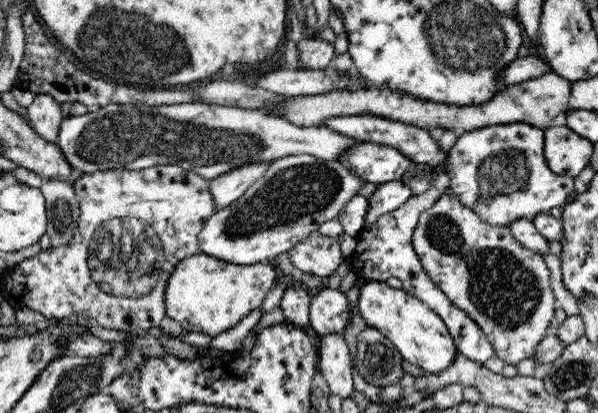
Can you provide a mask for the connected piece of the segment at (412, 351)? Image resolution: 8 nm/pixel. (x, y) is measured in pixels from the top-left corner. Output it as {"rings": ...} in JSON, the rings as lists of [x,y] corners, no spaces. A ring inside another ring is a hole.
{"rings":[[[364,279],[363,286],[359,288],[358,309],[367,326],[376,328],[383,336],[387,337],[397,347],[403,360],[407,360],[407,362],[434,374],[446,370],[456,360],[457,347],[455,347],[455,343],[453,343],[449,329],[447,329],[443,319],[424,303],[421,303],[421,300],[407,293],[403,288],[391,288],[386,282],[367,281]]]}

